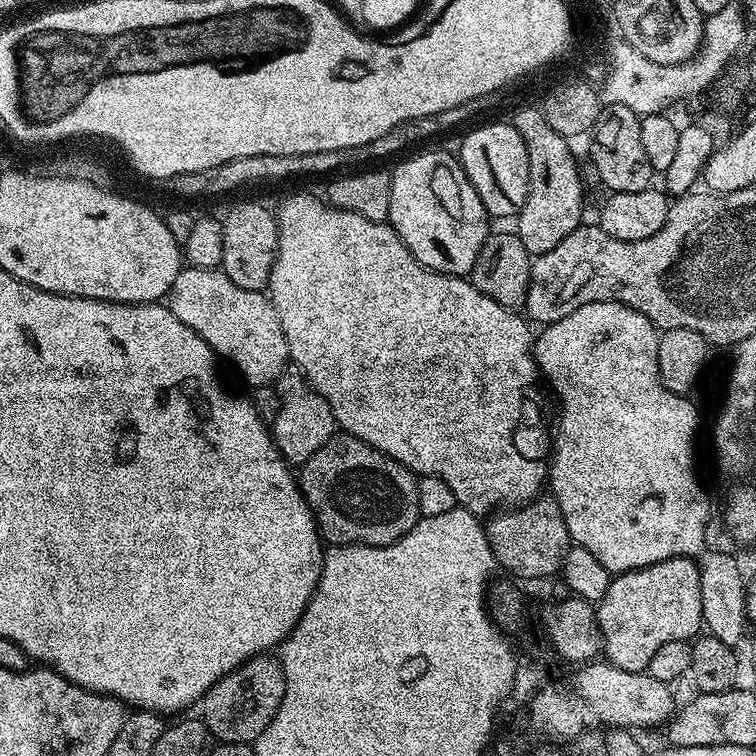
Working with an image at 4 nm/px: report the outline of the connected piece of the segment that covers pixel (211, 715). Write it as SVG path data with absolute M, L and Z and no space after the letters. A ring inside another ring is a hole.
M272 654L251 656L226 678L214 682L210 690L198 702L199 719L210 730L213 741L222 744L252 744L270 726L274 714L282 706L282 694L286 694L284 668Z

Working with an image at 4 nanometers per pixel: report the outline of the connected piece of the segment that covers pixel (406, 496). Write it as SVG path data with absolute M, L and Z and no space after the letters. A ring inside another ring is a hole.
M347 434L332 436L298 472L300 491L312 507L318 531L332 546L386 546L404 537L421 519L416 481L411 468Z

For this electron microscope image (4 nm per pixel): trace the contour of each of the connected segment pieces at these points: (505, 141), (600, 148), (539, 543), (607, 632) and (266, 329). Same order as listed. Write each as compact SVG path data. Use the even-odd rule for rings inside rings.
M512 123L484 124L466 133L460 144L458 159L489 217L519 217L528 197L528 159L522 134L514 130Z
M605 103L598 114L596 127L590 133L592 140L592 164L596 167L596 174L601 182L608 187L609 193L637 192L653 187L654 173L649 160L646 159L646 149L642 147L642 130L640 129L640 116L628 106Z
M548 494L537 496L523 510L504 510L493 515L487 521L486 531L497 565L505 568L510 575L517 576L512 577L517 581L544 580L555 572L557 575L570 547L566 518L562 518L558 502Z
M679 556L645 568L635 568L632 572L613 575L609 579L606 594L595 605L595 610L596 627L600 630L602 652L607 663L631 672L645 671L650 658L654 658L654 654L658 654L666 642L691 641L701 635L704 615L700 564L691 556Z
M181 267L178 278L174 278L170 307L177 318L211 346L217 357L225 356L252 384L271 385L289 363L286 334L282 334L272 301L264 292L234 286L223 271Z

